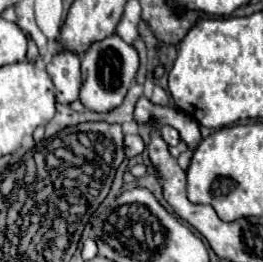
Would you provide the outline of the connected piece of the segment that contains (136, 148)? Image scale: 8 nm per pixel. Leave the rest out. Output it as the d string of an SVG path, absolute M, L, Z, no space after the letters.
M127 134L125 136L125 154L127 158L133 158L133 156L139 156L141 152L145 150L145 144L141 140L141 136L133 136L133 134Z

